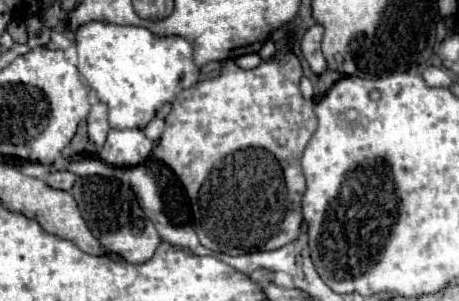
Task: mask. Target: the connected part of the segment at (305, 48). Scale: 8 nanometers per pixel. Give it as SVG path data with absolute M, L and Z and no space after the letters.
M314 24L314 26L312 26L312 28L310 28L306 34L304 34L302 44L300 44L302 54L304 54L304 58L308 60L310 70L312 70L314 74L322 74L322 72L326 72L326 70L328 70L326 58L324 58L322 50L320 50L322 32L324 32L324 28L322 28L320 24Z

